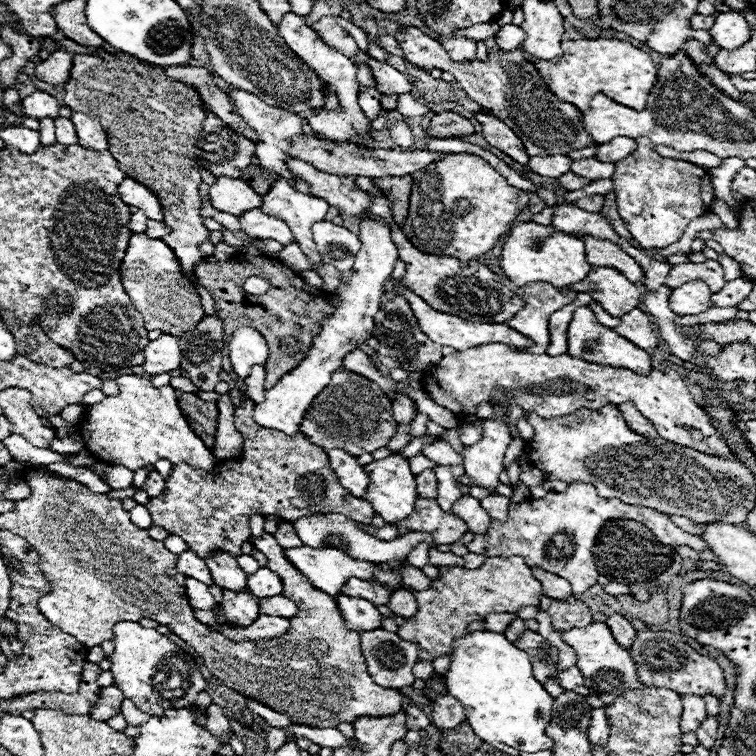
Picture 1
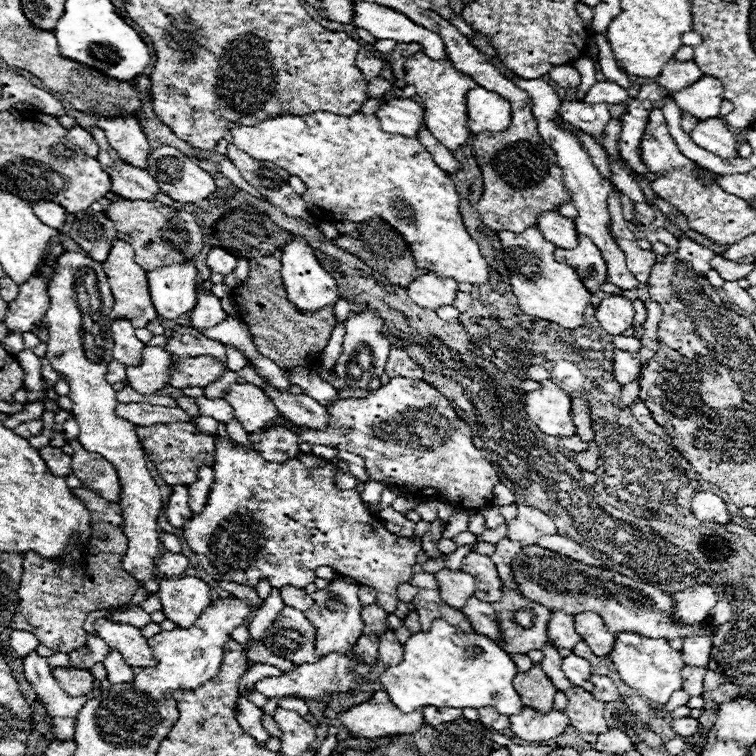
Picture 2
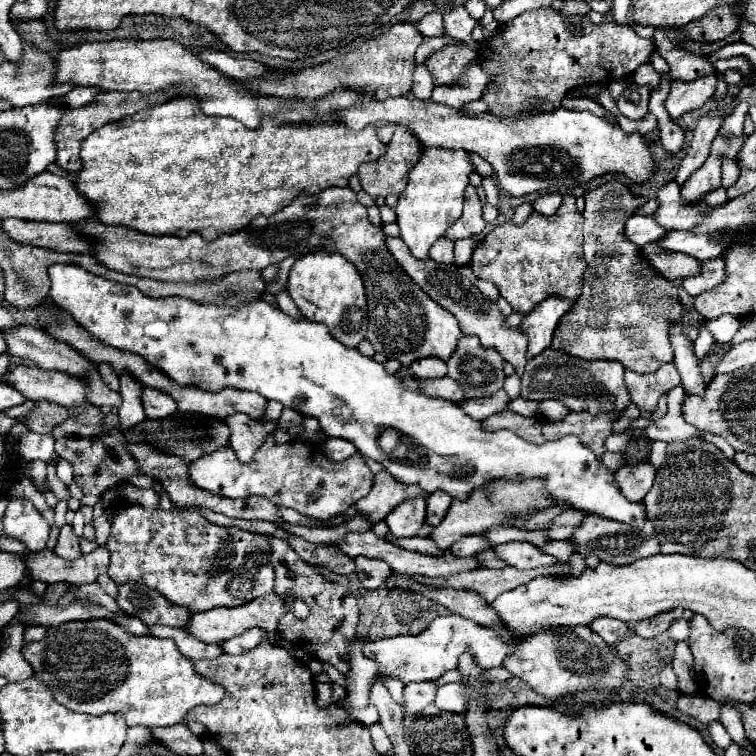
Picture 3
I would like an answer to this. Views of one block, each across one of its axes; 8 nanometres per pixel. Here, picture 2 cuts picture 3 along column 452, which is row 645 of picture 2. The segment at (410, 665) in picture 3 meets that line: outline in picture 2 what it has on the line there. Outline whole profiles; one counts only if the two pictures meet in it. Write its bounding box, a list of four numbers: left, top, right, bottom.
[610,632,682,704]

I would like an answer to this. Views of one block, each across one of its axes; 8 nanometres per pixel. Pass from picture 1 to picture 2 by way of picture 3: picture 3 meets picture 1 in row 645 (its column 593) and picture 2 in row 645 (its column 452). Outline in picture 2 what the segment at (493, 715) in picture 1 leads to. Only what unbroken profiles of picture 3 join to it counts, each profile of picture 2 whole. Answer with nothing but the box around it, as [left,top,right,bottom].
[380,618,524,716]

